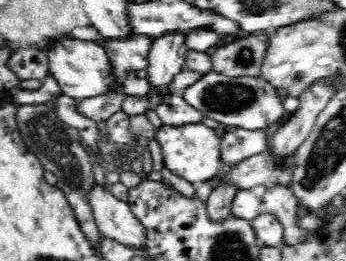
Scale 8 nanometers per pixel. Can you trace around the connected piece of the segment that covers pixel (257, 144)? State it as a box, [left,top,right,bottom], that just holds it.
[220,129,268,167]

